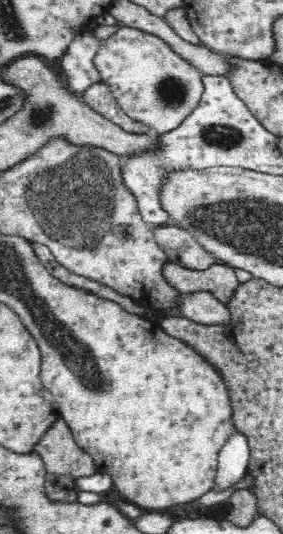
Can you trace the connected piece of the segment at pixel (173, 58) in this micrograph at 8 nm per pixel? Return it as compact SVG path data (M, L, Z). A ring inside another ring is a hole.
M121 24L99 41L91 61L120 108L158 137L178 126L202 100L202 74L155 34Z

